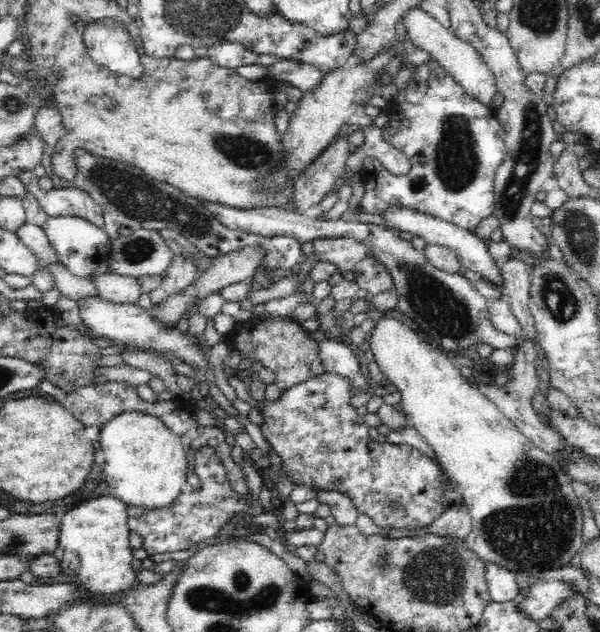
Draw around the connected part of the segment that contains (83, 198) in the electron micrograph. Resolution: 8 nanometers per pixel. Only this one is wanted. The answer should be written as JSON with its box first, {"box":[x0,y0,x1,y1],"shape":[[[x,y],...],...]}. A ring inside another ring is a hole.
{"box":[16,170,105,229],"shape":[[[30,170],[16,177],[24,182],[27,192],[36,198],[49,217],[80,217],[102,229],[105,226],[102,207],[86,192],[75,188],[42,191],[38,186],[39,178]]]}

